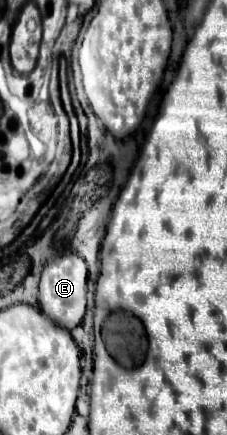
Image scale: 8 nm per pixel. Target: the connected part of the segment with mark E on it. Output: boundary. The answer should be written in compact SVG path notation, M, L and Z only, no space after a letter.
M69 252L69 254L57 256L53 262L47 264L39 282L39 306L43 314L47 314L57 326L73 330L83 322L85 310L87 310L85 294L87 294L87 264L83 258Z

